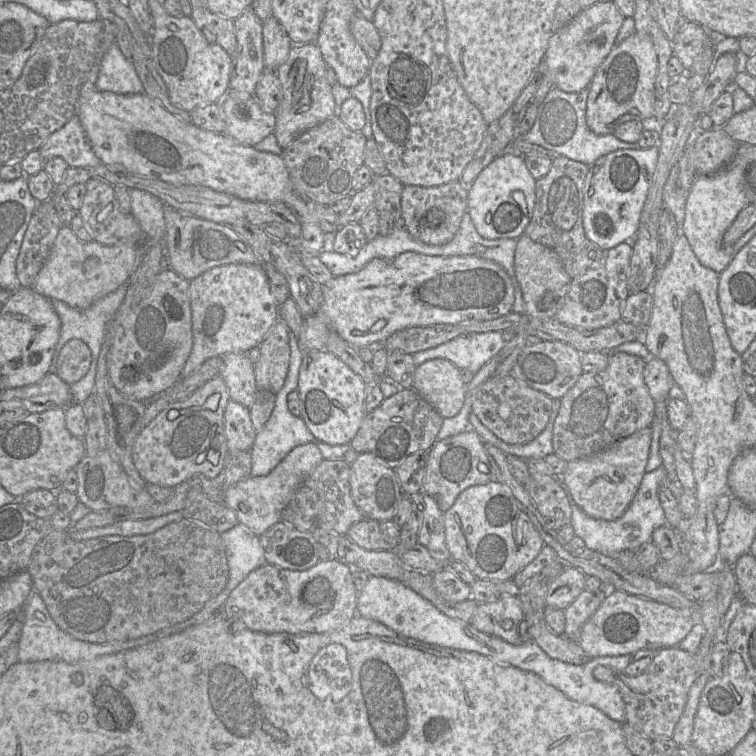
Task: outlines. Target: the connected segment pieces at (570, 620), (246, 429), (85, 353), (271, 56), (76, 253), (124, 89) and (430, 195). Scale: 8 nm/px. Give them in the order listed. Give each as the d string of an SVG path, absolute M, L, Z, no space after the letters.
M603 589L596 591L584 590L565 609L564 636L572 641L578 642L583 625L590 619L600 607L607 596Z
M229 400L224 412L224 434L228 452L251 451L256 433L249 408Z
M71 339L60 351L56 374L65 383L74 384L87 374L91 361L91 351L87 344L79 339Z
M274 16L263 22L265 69L275 71L285 63L292 46L289 36Z
M64 225L55 239L51 252L37 274L34 289L39 294L86 309L96 300L127 283L142 254L142 242L103 245L95 240L81 241L69 225Z
M117 43L111 44L100 60L96 89L122 95L144 93L133 62L123 55Z
M459 180L433 187L407 185L401 196L402 225L410 235L428 245L449 243L467 211L468 187Z

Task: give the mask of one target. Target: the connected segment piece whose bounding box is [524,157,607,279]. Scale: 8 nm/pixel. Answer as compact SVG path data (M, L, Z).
M566 157L553 159L549 172L536 180L534 210L524 232L555 252L571 279L602 267L606 261L607 251L588 240L583 229L583 187L588 170L589 166Z

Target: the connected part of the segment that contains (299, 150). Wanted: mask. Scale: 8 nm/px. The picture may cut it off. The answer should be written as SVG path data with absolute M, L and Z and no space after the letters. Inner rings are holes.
M333 116L297 137L283 149L281 157L295 191L304 199L321 205L352 194L353 178L364 165L367 138L361 131L348 128Z

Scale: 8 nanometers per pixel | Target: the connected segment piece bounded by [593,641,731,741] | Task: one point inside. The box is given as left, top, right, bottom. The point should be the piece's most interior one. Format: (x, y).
(654, 700)

